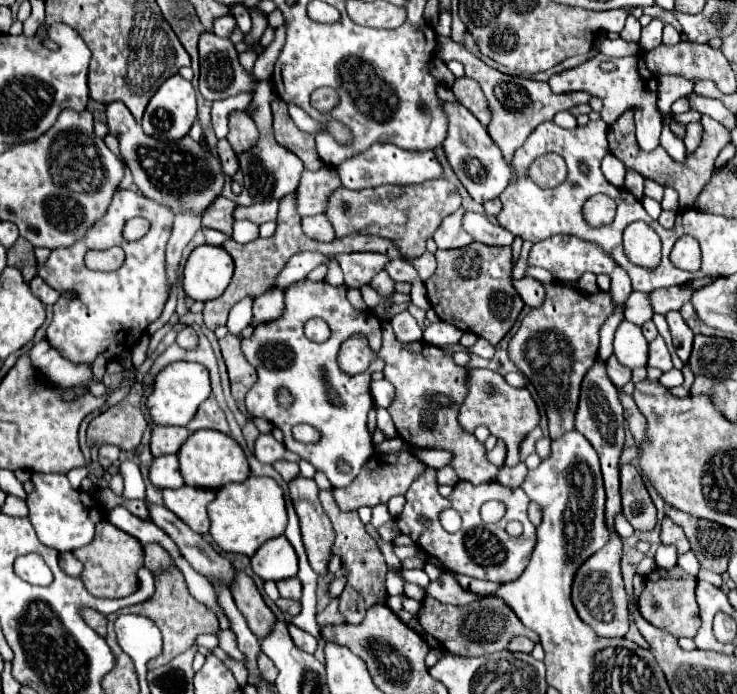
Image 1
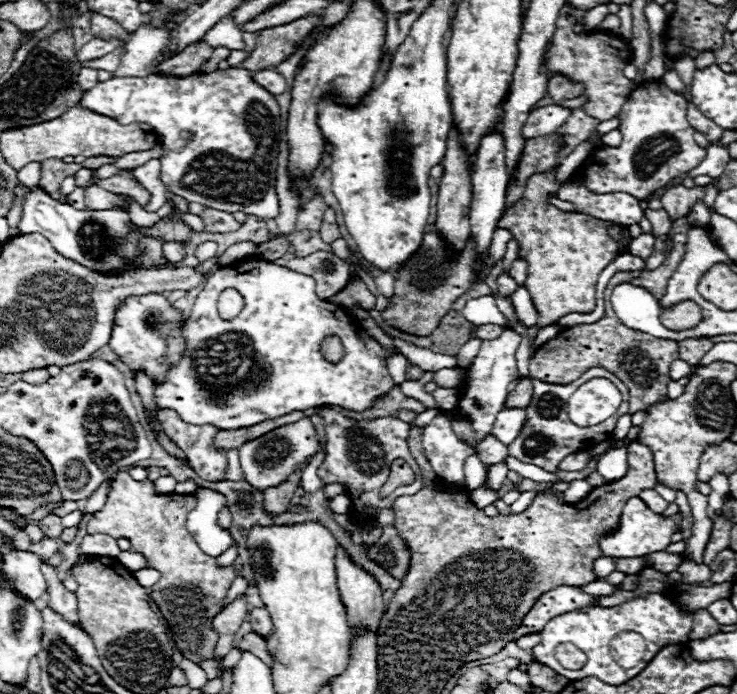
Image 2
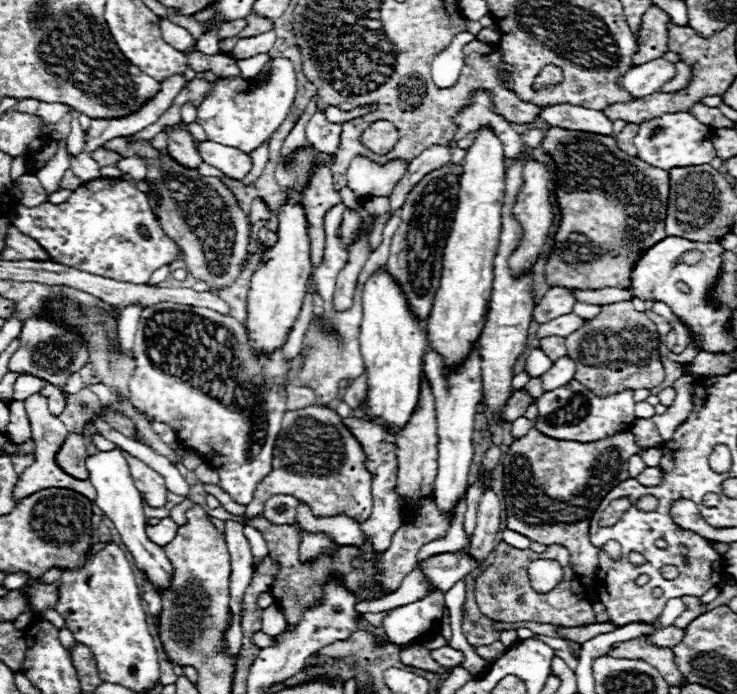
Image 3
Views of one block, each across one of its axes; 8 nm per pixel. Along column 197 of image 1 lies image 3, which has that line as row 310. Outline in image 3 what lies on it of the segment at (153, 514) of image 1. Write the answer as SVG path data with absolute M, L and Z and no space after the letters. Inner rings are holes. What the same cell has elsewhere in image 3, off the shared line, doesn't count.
M554 286L550 288L542 298L540 302L534 306L534 316L532 320L538 322L538 324L544 324L544 322L550 322L558 316L564 316L564 314L570 314L572 312L572 306L576 304L572 292L568 292L570 288L562 288L562 286Z

